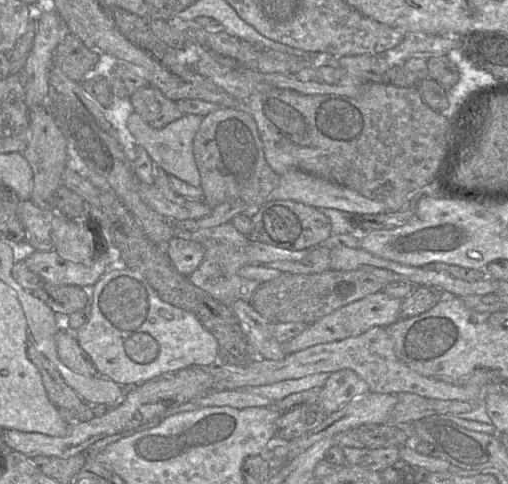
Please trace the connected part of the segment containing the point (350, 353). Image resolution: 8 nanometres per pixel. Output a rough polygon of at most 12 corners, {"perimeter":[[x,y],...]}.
{"perimeter":[[386,327],[318,344],[282,360],[205,367],[214,391],[343,369],[370,392],[479,399],[480,386],[416,373]]}

